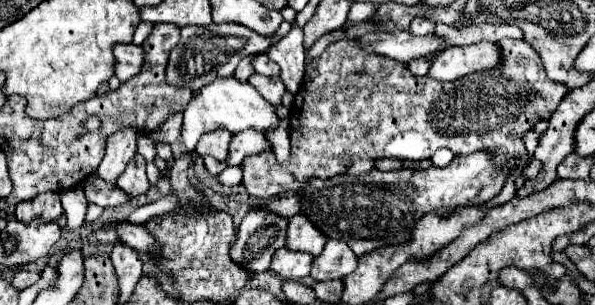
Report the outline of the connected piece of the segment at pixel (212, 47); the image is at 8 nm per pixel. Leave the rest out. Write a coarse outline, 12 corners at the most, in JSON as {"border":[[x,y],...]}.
{"border":[[221,22],[181,28],[167,82],[197,90],[267,52],[271,36]]}

